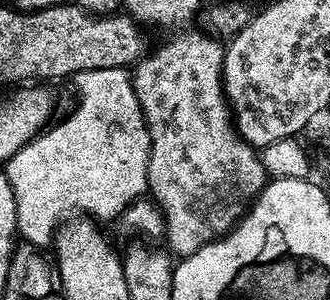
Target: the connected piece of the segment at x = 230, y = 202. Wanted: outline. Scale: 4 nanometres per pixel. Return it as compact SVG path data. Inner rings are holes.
M177 32L152 52L153 49L131 68L135 98L139 100L145 124L149 127L147 192L165 220L163 240L169 243L168 251L174 257L184 258L227 235L237 225L265 189L267 173L258 149L248 144L233 127L233 113L221 81L225 48L201 32Z

